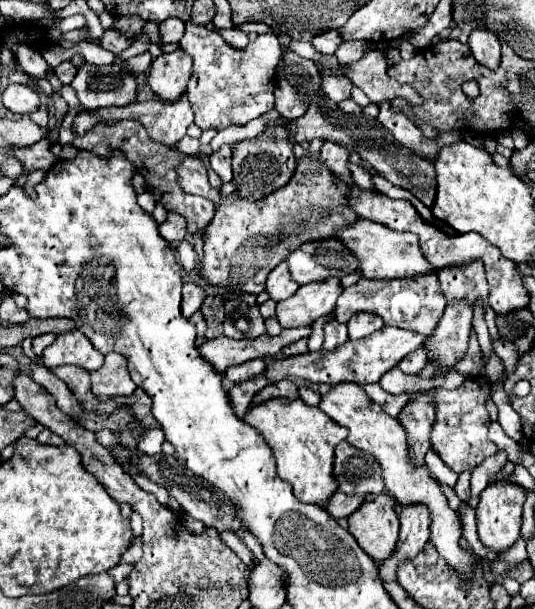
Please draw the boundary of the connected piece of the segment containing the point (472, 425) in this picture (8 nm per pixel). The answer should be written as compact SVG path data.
M466 377L466 381L454 391L438 387L432 391L432 397L436 419L430 433L430 445L452 471L462 473L466 469L474 469L498 451L498 447L488 439L490 415L486 411L486 399L490 397L490 381L486 377Z

